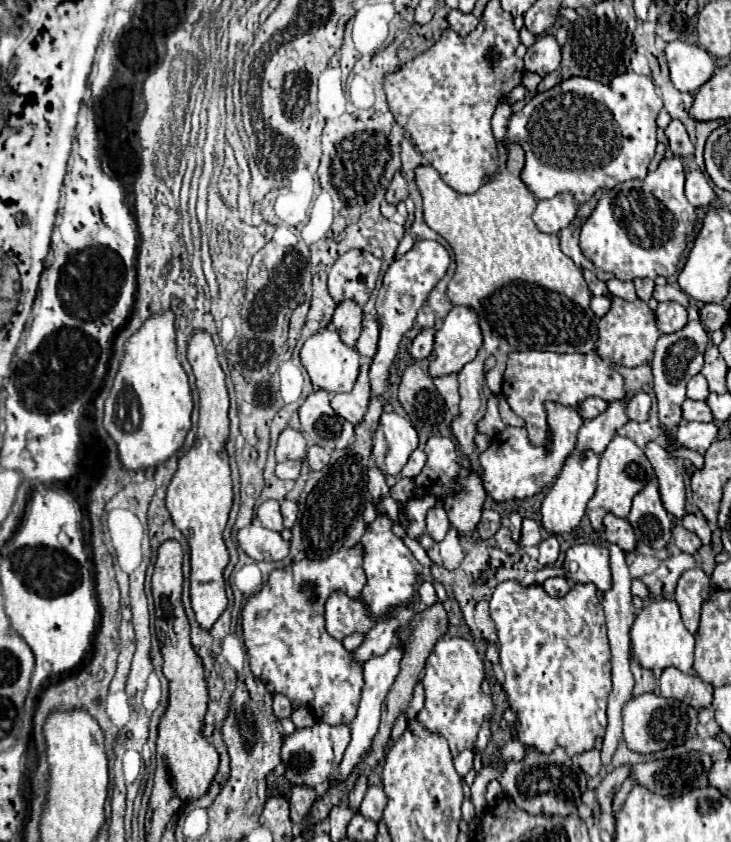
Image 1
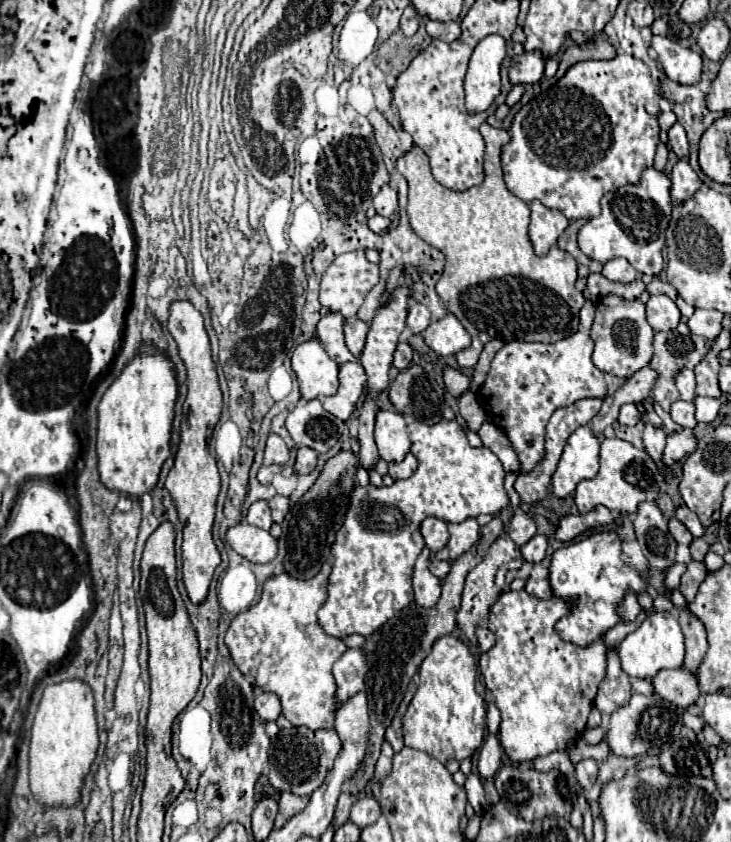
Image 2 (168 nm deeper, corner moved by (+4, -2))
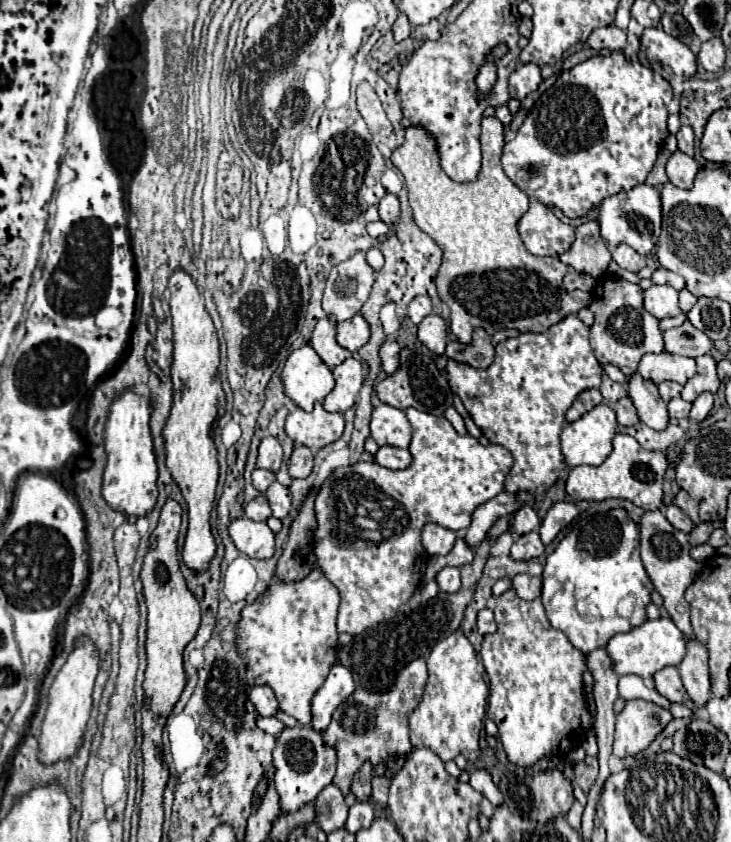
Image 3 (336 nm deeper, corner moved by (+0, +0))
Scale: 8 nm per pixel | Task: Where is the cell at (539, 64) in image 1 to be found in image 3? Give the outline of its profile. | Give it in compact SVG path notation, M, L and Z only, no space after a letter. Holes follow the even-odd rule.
M534 63L518 65L514 69L514 73L510 75L510 97L522 101L528 93L538 89L540 81L542 81L542 77L540 77L538 65L534 65Z

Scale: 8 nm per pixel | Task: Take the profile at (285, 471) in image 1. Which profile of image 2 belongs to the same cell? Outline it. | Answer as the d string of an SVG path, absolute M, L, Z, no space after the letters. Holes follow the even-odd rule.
M280 465L260 467L260 471L258 471L258 481L260 481L262 485L270 485L272 479L274 479L274 475L278 475L278 473L282 473L282 467L280 467Z

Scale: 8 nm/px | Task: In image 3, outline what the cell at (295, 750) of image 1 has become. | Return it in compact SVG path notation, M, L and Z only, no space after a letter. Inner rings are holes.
M300 725L296 729L284 729L274 749L274 767L274 783L280 797L280 813L294 813L306 803L312 803L318 793L332 783L336 771L336 751L332 747L326 747L322 741L322 733L310 727Z

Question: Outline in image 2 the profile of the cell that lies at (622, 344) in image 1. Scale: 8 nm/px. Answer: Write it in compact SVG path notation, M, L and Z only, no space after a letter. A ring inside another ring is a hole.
M614 295L600 299L596 305L596 319L594 319L590 337L594 341L594 353L592 353L594 365L600 371L612 373L618 377L626 377L626 379L632 377L638 369L646 367L654 355L654 349L652 349L654 329L646 321L646 307L640 299L624 301Z

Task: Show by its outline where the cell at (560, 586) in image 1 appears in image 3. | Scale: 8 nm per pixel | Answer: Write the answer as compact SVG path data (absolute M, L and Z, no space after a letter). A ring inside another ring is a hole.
M516 575L510 579L512 589L520 599L536 599L542 593L542 579L540 577L528 577L528 575Z

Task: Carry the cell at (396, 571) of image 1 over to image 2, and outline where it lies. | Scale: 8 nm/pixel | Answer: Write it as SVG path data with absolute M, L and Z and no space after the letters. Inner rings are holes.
M442 421L436 425L410 423L408 433L412 439L412 453L418 457L418 469L412 477L394 481L392 487L356 487L350 499L350 507L344 519L344 525L336 533L336 543L332 545L334 565L328 581L328 599L318 611L318 623L326 635L346 639L350 635L368 637L378 631L392 615L414 601L412 593L412 575L414 575L414 555L418 555L418 525L434 515L442 521L460 523L466 517L476 517L480 513L496 515L500 509L508 507L510 499L504 489L506 471L500 465L500 459L488 449L474 449L468 445L464 429L456 421Z

